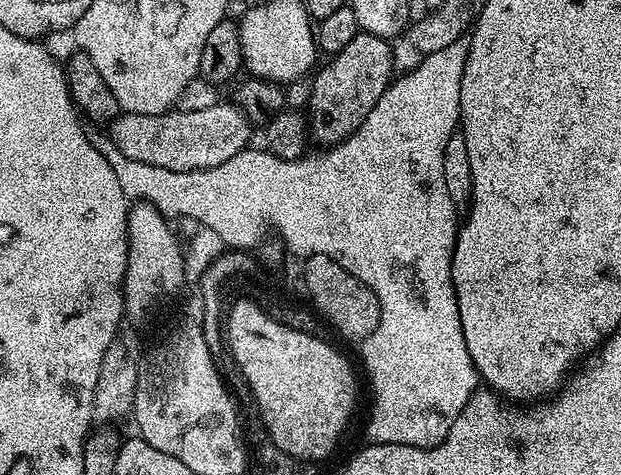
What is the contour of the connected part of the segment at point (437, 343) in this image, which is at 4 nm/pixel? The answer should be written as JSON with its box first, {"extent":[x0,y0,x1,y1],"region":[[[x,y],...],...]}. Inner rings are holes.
{"extent":[290,39,480,449],"region":[[[463,39],[456,43],[448,43],[448,47],[444,47],[444,51],[436,51],[425,57],[412,72],[403,73],[397,79],[391,80],[384,95],[376,103],[376,107],[372,107],[368,119],[364,119],[364,123],[360,123],[360,127],[351,137],[347,137],[342,144],[333,146],[329,150],[331,153],[326,153],[323,157],[306,159],[306,177],[302,177],[302,173],[298,173],[298,169],[290,169],[290,173],[294,173],[294,185],[298,185],[298,189],[302,189],[302,193],[306,193],[306,197],[294,197],[294,193],[290,193],[290,217],[294,217],[294,221],[290,221],[290,233],[298,233],[298,241],[302,241],[302,237],[306,237],[306,241],[310,241],[310,245],[306,245],[306,249],[320,255],[328,255],[336,263],[340,263],[340,267],[344,267],[344,271],[356,275],[356,279],[365,283],[378,297],[380,303],[378,329],[372,331],[372,335],[368,335],[368,339],[361,342],[360,345],[362,357],[366,360],[366,369],[370,372],[370,381],[374,384],[374,410],[370,413],[370,422],[366,425],[366,433],[370,436],[369,440],[375,445],[415,445],[421,449],[431,449],[434,445],[442,444],[446,440],[446,436],[450,434],[452,423],[456,423],[460,411],[464,411],[468,399],[480,385],[478,370],[474,368],[474,360],[470,357],[464,339],[458,300],[454,294],[454,280],[450,274],[454,258],[454,239],[458,236],[460,225],[457,220],[454,222],[456,207],[452,203],[452,199],[448,195],[448,187],[444,183],[444,149],[448,147],[448,139],[460,125],[462,112],[460,83],[464,75],[462,66],[464,54],[469,49],[469,40]],[[306,201],[310,201],[310,209],[298,209],[298,205],[306,205]],[[298,213],[310,213],[310,217],[302,217],[302,221],[306,221],[306,225],[298,225]]]}

